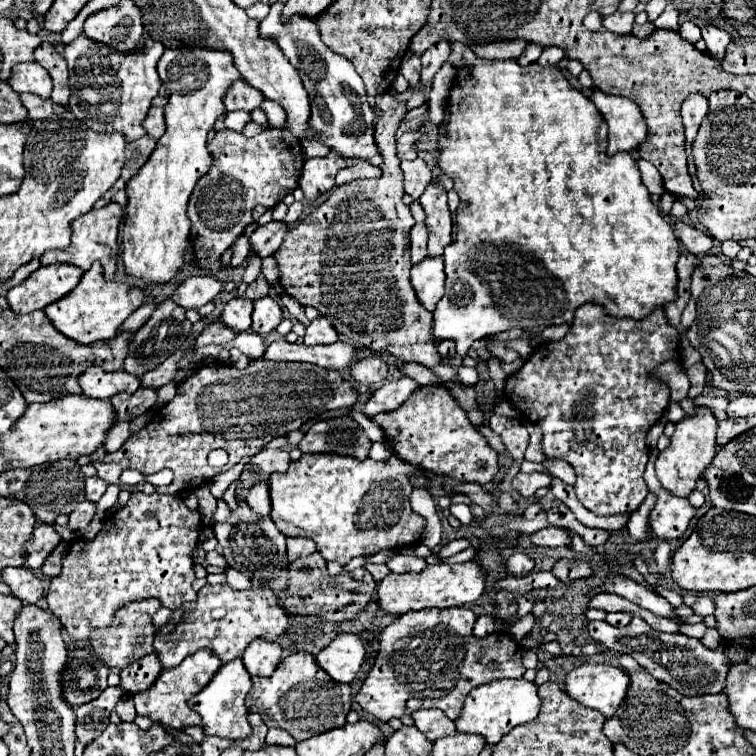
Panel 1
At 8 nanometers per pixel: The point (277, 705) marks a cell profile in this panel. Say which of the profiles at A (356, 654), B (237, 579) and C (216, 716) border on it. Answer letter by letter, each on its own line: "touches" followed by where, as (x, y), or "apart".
A: touches (327, 673)
B: apart
C: touches (247, 696)

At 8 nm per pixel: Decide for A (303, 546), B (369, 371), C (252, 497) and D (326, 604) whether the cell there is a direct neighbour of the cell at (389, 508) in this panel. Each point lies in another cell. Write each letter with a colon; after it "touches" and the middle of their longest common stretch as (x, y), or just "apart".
A: touches (306, 537)
B: apart
C: touches (269, 498)
D: touches (321, 556)

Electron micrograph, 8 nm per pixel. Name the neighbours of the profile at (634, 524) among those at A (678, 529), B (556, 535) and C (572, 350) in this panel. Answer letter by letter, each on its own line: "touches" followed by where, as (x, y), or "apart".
A: touches (649, 516)
B: apart
C: touches (640, 503)

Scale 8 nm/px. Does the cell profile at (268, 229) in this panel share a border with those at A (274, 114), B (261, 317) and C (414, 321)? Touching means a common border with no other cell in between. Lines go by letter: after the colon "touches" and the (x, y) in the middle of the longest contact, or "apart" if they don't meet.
A: apart
B: apart
C: touches (282, 241)

